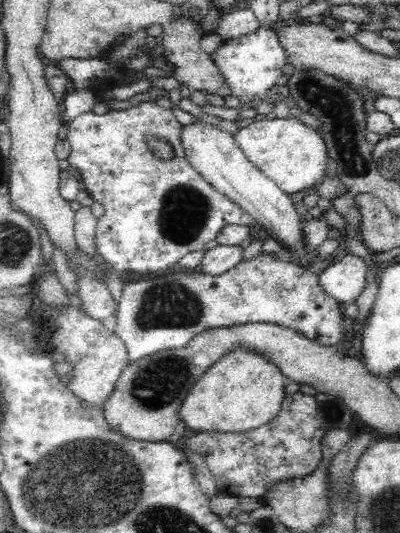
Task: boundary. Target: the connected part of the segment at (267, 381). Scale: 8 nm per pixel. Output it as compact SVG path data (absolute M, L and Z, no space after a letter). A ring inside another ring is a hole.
M236 349L213 364L190 389L179 407L180 425L188 428L187 435L256 430L275 419L285 397L284 376L272 362L252 349Z

